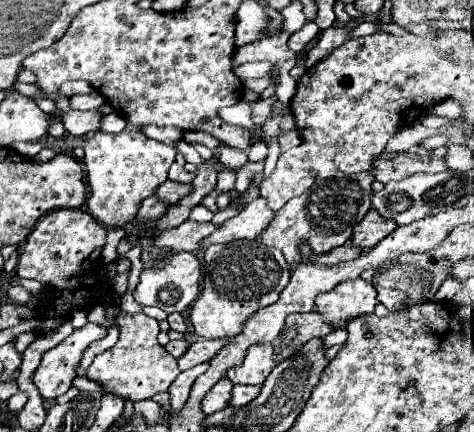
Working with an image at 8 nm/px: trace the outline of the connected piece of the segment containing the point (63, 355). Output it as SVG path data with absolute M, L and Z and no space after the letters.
M88 322L86 326L76 328L58 346L48 350L42 356L42 362L34 374L34 384L40 396L56 398L64 394L72 386L72 380L76 378L76 366L80 364L84 350L92 342L104 338L106 334L108 334L108 328Z

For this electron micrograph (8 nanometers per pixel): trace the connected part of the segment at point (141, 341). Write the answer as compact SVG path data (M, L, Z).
M116 312L116 322L120 324L120 340L110 350L94 358L88 370L88 378L98 382L104 394L116 394L124 402L136 402L152 398L160 392L168 392L172 380L176 380L180 370L176 368L176 358L170 356L162 346L158 346L158 320L146 314Z

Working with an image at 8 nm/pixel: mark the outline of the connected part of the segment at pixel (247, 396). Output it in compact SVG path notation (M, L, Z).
M234 386L234 388L232 388L230 406L242 408L242 406L246 406L248 402L252 402L258 394L260 394L260 386Z

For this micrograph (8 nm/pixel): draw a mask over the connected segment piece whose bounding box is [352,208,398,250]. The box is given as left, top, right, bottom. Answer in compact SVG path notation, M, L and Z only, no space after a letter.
M374 208L356 224L354 234L352 234L352 244L358 248L372 248L376 246L382 238L386 238L388 234L392 234L392 230L396 230L398 224L394 220L382 218Z

